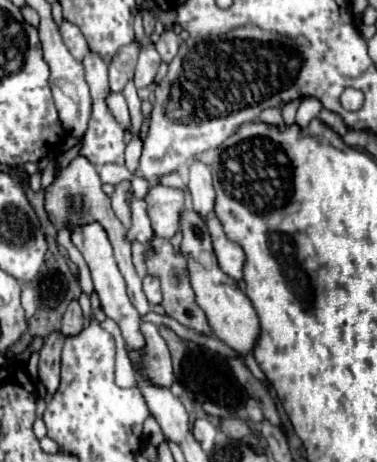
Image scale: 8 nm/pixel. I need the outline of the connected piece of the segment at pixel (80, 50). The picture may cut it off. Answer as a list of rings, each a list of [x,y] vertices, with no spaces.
[[[64,21],[60,25],[60,35],[62,35],[62,41],[68,47],[68,51],[74,55],[74,59],[76,61],[82,61],[84,55],[88,53],[88,43],[86,43],[84,35],[80,33],[80,29],[76,25]]]

